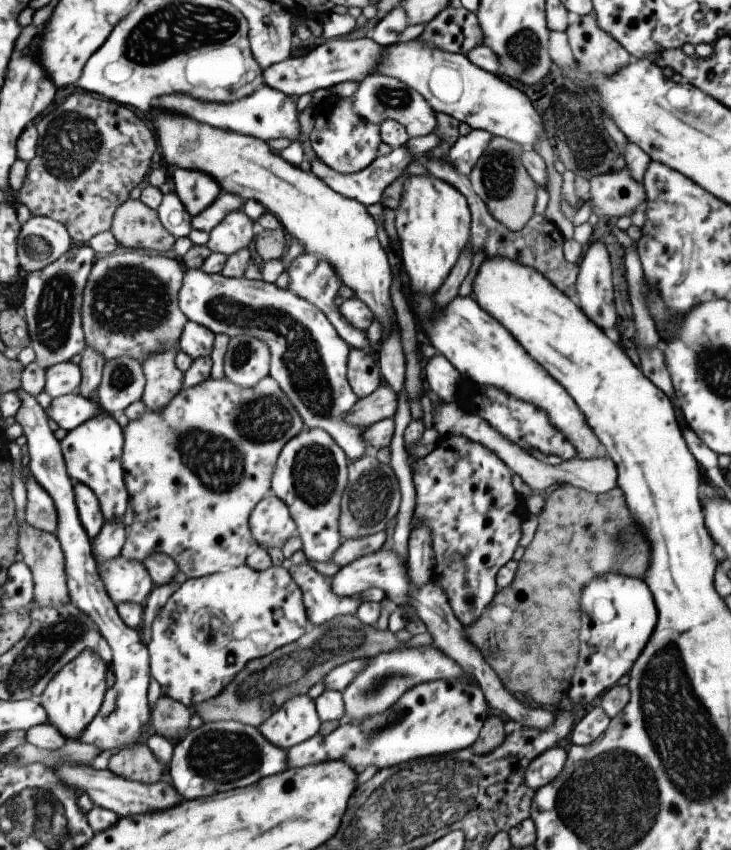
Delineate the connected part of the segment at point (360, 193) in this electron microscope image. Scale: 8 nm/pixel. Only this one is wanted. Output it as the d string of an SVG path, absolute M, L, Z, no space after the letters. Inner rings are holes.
M401 146L401 148L395 148L395 150L391 149L391 152L387 155L378 156L367 168L363 168L363 170L356 173L343 174L335 172L328 166L325 166L319 159L308 160L308 162L311 174L317 176L323 184L327 184L331 190L339 192L341 196L351 198L351 200L355 200L366 207L369 204L379 202L383 190L385 190L391 182L398 180L401 176L401 172L403 172L413 160L414 157L409 156L407 148Z

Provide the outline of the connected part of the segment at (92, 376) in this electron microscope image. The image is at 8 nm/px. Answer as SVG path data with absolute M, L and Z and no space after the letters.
M86 346L80 353L81 360L78 366L81 378L77 392L83 398L95 400L97 386L99 386L102 375L103 356L89 346Z

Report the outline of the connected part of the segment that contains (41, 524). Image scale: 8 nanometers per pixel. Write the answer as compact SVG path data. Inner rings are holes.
M24 450L20 459L22 481L26 490L24 522L31 528L53 535L57 528L57 512L55 512L55 506L53 506L49 494L31 476L31 472L28 470L28 460L28 454Z

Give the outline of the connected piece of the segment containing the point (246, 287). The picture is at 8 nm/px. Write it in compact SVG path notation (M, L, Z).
M200 268L195 270L183 269L181 288L177 292L179 310L190 320L205 326L209 332L225 334L229 338L245 334L263 342L269 349L268 375L275 380L279 390L287 396L297 414L301 417L306 428L321 428L333 439L333 442L343 450L349 460L357 460L369 453L363 440L363 429L353 428L345 424L343 416L351 410L358 398L353 394L347 382L347 357L350 347L337 334L334 326L329 324L325 314L313 306L311 302L298 297L289 289L277 288L273 283L247 280L247 278L224 277L220 273L207 274Z

